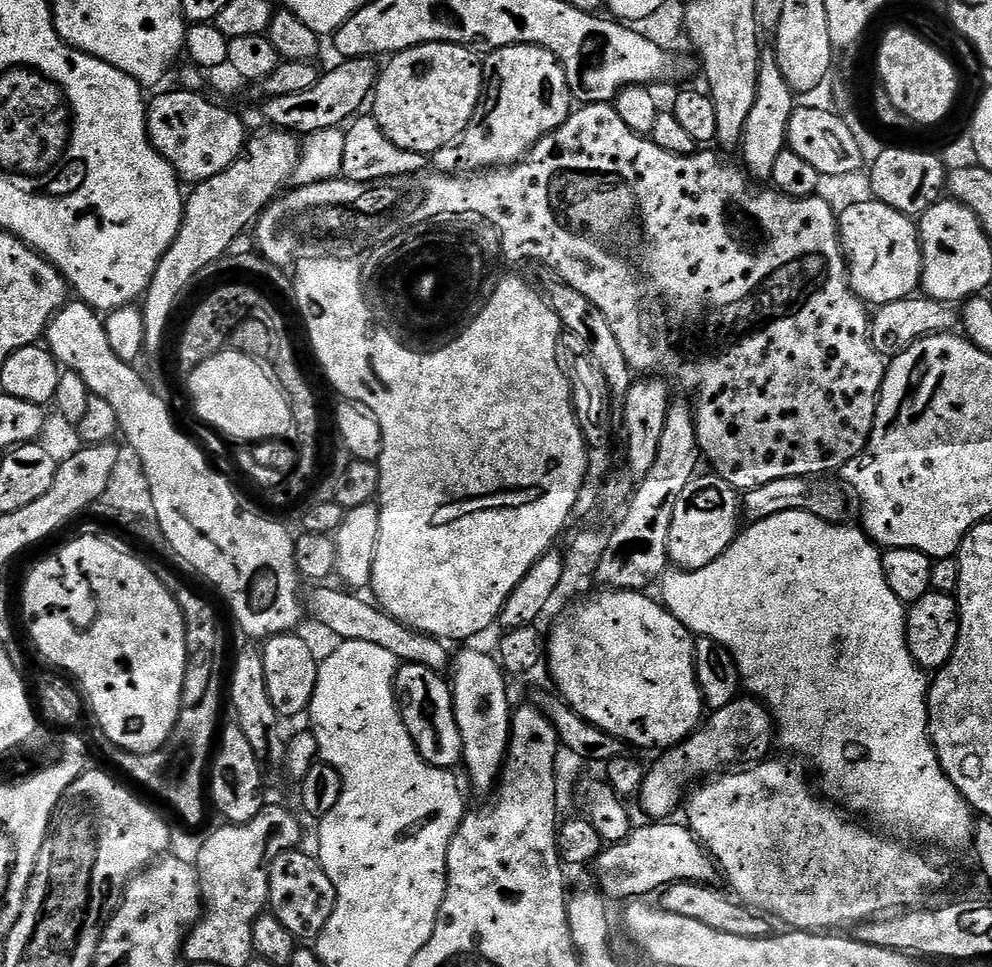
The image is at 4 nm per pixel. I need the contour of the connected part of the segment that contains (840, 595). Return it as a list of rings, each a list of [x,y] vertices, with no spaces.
[[[790,510],[782,514],[774,514],[770,518],[762,518],[756,523],[749,523],[729,548],[708,566],[703,566],[702,569],[693,572],[669,571],[659,585],[659,588],[661,587],[659,595],[662,597],[664,607],[674,614],[674,618],[678,618],[678,622],[684,624],[687,631],[697,637],[705,636],[718,642],[732,655],[740,675],[743,691],[761,701],[764,707],[772,713],[772,722],[778,733],[779,747],[781,744],[782,747],[792,751],[789,753],[795,754],[805,761],[812,760],[813,766],[820,771],[821,789],[819,788],[819,791],[829,801],[835,802],[841,809],[847,810],[849,813],[861,812],[862,815],[877,820],[881,824],[881,826],[879,825],[881,829],[887,830],[897,837],[907,838],[909,841],[929,840],[932,846],[939,846],[944,850],[969,847],[972,844],[974,813],[972,807],[966,802],[966,798],[942,770],[942,766],[938,762],[938,754],[932,745],[932,739],[928,736],[928,685],[930,680],[925,669],[916,663],[916,659],[912,657],[908,649],[906,606],[894,594],[894,590],[890,590],[890,586],[886,582],[881,549],[873,544],[859,527],[856,527],[857,529],[848,527],[847,523],[831,524],[802,510]]]

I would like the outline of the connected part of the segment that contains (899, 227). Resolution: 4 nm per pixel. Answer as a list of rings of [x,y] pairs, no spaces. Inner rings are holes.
[[[871,198],[838,214],[840,249],[844,252],[844,262],[848,265],[848,284],[865,304],[879,306],[905,300],[920,288],[920,275],[924,269],[920,249],[920,230],[917,221],[902,214],[882,201]]]

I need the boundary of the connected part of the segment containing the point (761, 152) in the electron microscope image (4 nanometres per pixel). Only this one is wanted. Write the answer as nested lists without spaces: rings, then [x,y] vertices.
[[[761,55],[754,110],[750,110],[750,115],[746,118],[746,126],[742,130],[742,138],[738,145],[738,153],[740,152],[741,158],[744,159],[743,167],[753,181],[767,181],[774,170],[774,162],[778,159],[778,154],[786,150],[788,123],[793,107],[794,94],[790,86],[786,86],[786,78],[782,78],[782,70],[778,70],[775,55]]]

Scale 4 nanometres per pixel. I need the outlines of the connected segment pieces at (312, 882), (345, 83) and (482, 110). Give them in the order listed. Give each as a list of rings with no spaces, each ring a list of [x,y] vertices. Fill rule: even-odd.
[[[304,850],[277,852],[268,865],[268,908],[300,942],[315,941],[322,934],[330,914],[334,914],[336,891],[326,878],[319,859],[307,856]]]
[[[372,58],[341,59],[339,63],[337,68],[320,75],[318,82],[314,82],[310,90],[302,90],[298,94],[267,97],[262,104],[267,123],[273,129],[293,134],[309,134],[347,125],[363,109],[360,108],[363,104],[365,107],[366,101],[371,97],[376,86],[378,64]]]
[[[511,44],[508,48],[497,48],[483,57],[484,90],[480,101],[462,134],[453,144],[432,153],[430,164],[437,172],[449,174],[475,173],[477,170],[509,167],[527,156],[529,150],[546,134],[553,132],[562,122],[566,122],[569,112],[573,111],[574,101],[566,74],[550,50],[539,48],[537,44]]]

